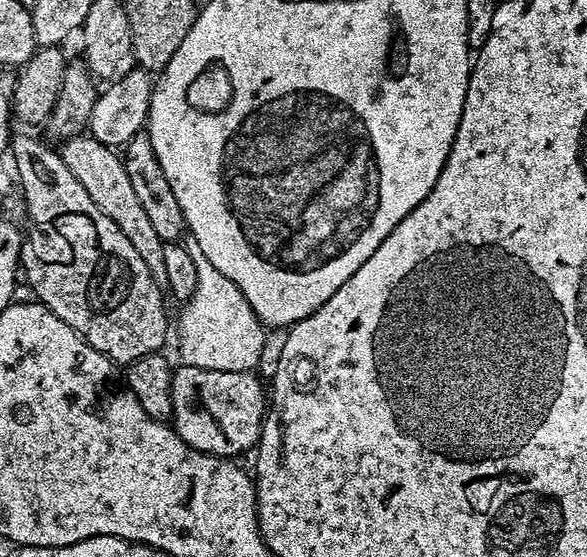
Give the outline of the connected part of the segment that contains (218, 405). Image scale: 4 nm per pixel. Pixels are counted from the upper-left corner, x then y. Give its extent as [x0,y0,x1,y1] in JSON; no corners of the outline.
[170,364,265,459]

